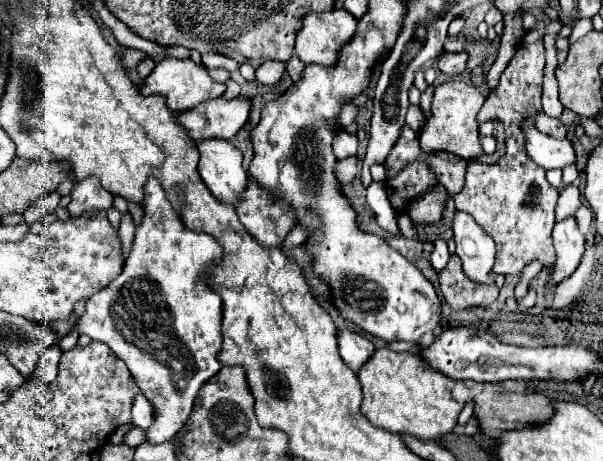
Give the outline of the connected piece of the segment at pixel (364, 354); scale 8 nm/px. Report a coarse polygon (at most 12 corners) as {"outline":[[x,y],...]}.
{"outline":[[350,329],[338,331],[340,357],[354,373],[376,351]]}

